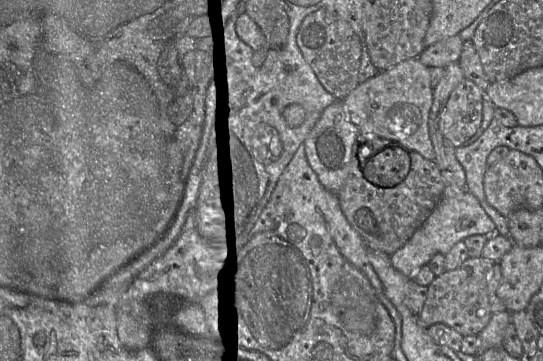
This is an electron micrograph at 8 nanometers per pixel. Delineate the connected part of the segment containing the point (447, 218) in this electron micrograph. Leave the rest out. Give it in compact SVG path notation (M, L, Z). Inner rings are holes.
M446 186L440 202L425 222L405 245L390 256L391 263L395 269L412 280L415 272L427 265L435 254L446 254L457 242L471 235L489 237L496 233L494 222L468 189L452 189L451 186Z

